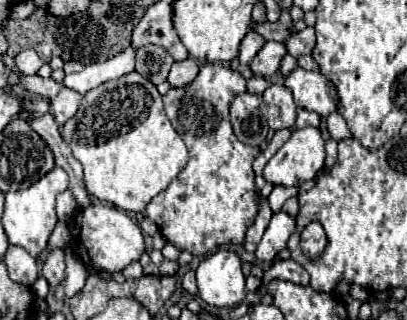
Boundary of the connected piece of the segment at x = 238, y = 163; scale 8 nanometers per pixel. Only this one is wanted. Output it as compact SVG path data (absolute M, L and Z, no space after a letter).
M200 65L200 73L194 79L192 85L184 89L170 89L164 95L164 105L166 105L166 115L178 135L184 139L190 159L186 167L178 173L178 177L162 191L158 193L148 207L144 209L144 215L150 217L160 233L172 243L178 251L190 251L192 255L206 255L218 249L218 245L226 243L242 243L246 229L254 223L258 215L258 193L254 187L254 171L252 171L252 161L260 153L260 147L250 147L244 145L236 139L230 117L228 117L228 105L234 99L234 95L246 91L246 79L222 65Z

